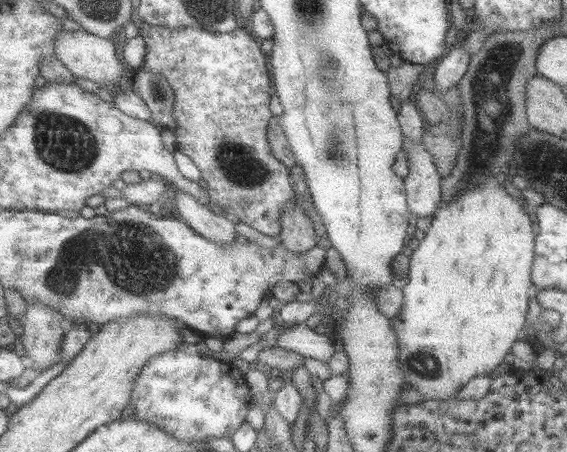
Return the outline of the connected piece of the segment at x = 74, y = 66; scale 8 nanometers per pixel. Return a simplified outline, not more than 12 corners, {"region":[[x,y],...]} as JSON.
{"region":[[63,31],[57,54],[77,77],[118,89],[116,38]]}

